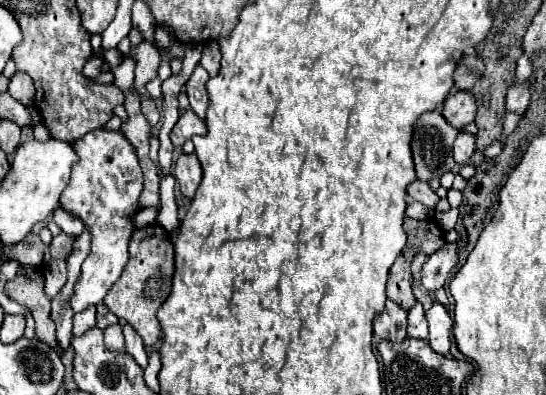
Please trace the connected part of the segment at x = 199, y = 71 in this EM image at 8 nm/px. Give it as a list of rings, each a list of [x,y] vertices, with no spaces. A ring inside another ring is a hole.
[[[196,66],[190,80],[186,82],[186,94],[188,94],[188,100],[190,100],[190,108],[200,118],[204,118],[204,112],[208,108],[208,94],[206,94],[208,78],[210,78],[208,72],[202,66]]]

